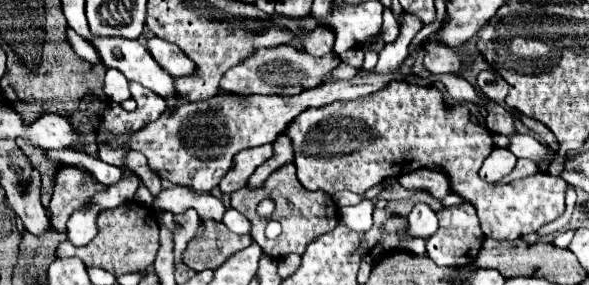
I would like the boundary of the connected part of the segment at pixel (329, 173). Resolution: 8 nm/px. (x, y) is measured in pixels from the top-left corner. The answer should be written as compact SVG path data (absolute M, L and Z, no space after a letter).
M394 81L382 91L376 91L372 95L354 101L334 101L324 107L312 107L294 119L288 125L286 133L294 143L294 165L298 171L298 179L308 191L324 191L332 195L336 191L348 189L352 193L364 195L368 189L372 189L374 185L382 183L388 177L400 177L408 171L436 167L448 177L450 191L476 207L484 237L496 241L514 241L522 235L534 233L548 221L558 219L566 209L564 193L568 183L560 177L552 177L548 173L536 173L510 183L486 183L484 179L480 179L478 169L494 149L490 131L486 127L478 127L470 123L468 109L446 107L442 93L432 85Z

